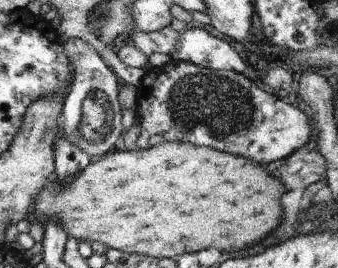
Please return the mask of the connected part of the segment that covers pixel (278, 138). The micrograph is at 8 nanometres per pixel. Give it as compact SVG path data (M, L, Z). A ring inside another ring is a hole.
M171 61L145 73L137 86L134 116L139 120L136 147L141 150L161 142L188 142L243 156L261 166L287 158L303 146L311 134L309 111L282 102L274 92L260 86L250 75L211 70L185 61Z

